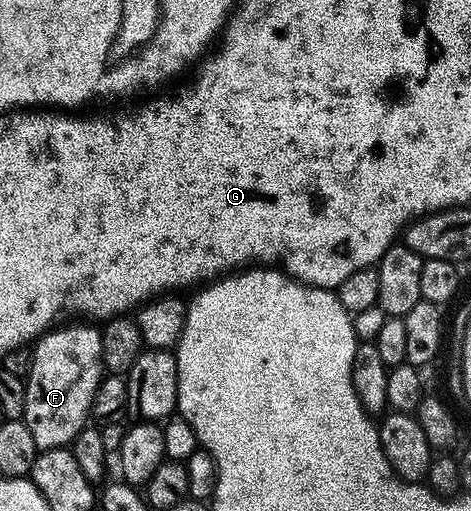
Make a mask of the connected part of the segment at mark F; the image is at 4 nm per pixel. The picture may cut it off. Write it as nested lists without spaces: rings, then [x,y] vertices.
[[[93,324],[85,325],[89,326],[50,329],[32,347],[33,363],[25,379],[27,408],[23,421],[31,428],[38,451],[68,447],[80,430],[86,429],[85,421],[90,421],[103,367],[100,329]]]

